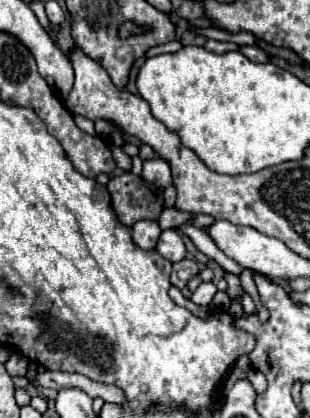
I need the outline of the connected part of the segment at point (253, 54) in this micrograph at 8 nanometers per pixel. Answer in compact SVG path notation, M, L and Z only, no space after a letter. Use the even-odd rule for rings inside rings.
M242 45L240 49L238 49L242 55L246 55L250 61L254 61L254 63L268 63L270 61L270 55L264 51L264 49L260 49L260 47L256 47L256 45Z

